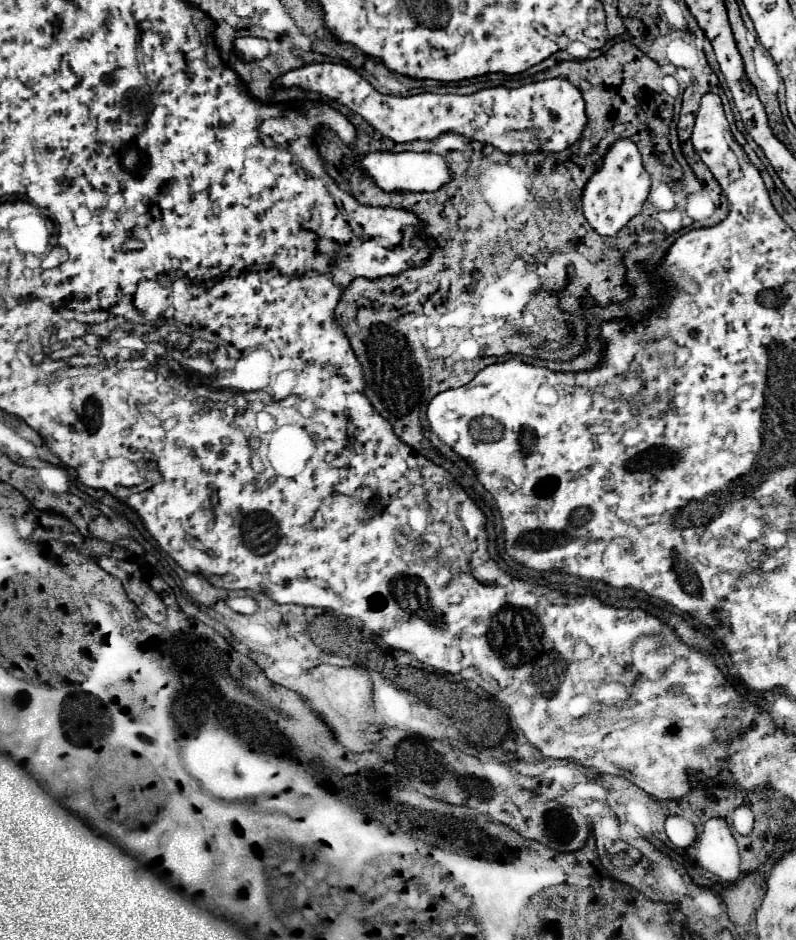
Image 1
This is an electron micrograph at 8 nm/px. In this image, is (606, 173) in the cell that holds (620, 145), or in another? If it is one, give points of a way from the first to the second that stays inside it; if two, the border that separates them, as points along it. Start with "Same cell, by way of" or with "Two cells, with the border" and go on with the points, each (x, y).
Same cell, by way of (611, 161)

